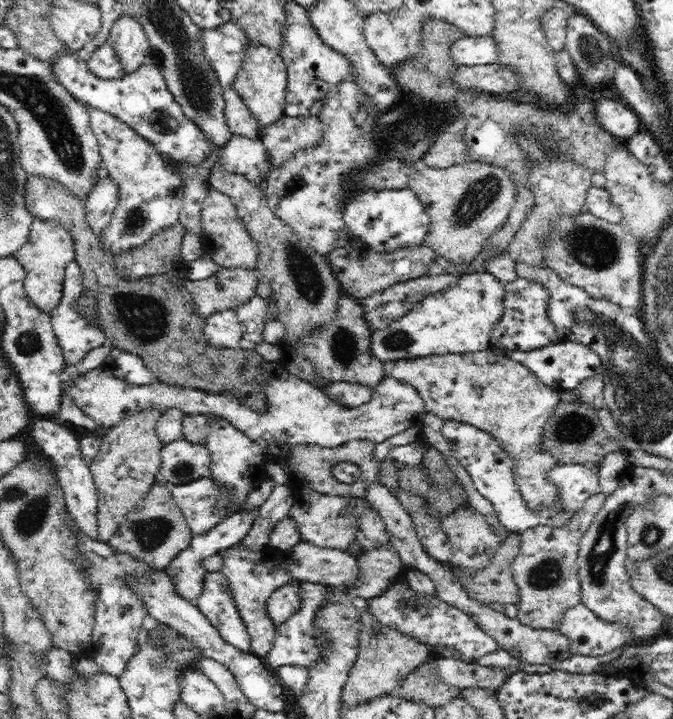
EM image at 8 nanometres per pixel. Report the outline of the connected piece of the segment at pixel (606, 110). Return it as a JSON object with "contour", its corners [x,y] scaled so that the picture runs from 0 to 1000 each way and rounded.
{"contour":[[[921,136],[884,138],[887,168],[912,191],[929,197],[949,179],[948,160]]]}

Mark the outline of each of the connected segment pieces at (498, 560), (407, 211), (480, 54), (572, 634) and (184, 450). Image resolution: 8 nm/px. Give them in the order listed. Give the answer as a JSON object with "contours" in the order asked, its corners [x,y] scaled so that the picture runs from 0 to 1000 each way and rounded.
{"contours":[[[[758,740],[740,759],[728,787],[709,793],[704,801],[695,803],[695,794],[684,794],[682,789],[670,787],[673,801],[682,804],[698,832],[724,843],[734,837],[752,844],[767,843],[771,836],[771,818],[762,805],[759,784],[770,771],[771,754],[771,741]]],[[[606,260],[544,264],[510,289],[510,305],[525,328],[532,328],[556,350],[585,350],[594,345],[629,341],[639,314],[630,285]]],[[[694,47],[676,56],[667,74],[681,90],[721,90],[734,88],[740,81],[740,65],[730,49]]],[[[863,837],[838,854],[826,875],[844,889],[853,911],[895,912],[938,890],[926,868],[897,865]]],[[[267,609],[242,619],[238,629],[239,651],[236,663],[241,669],[256,672],[257,675],[269,675],[282,673],[282,670],[300,666],[303,662],[312,663],[315,643],[305,618],[285,616],[285,613]]]]}

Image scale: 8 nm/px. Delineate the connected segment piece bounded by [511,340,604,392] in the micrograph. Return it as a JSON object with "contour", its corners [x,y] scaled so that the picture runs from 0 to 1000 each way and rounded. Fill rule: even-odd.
{"contour":[[[834,473],[831,477],[820,477],[808,484],[793,484],[783,490],[767,488],[759,491],[777,509],[826,545],[853,544],[853,540],[869,526],[883,523],[886,519],[896,517],[892,495],[872,484],[868,478],[853,474]]]}

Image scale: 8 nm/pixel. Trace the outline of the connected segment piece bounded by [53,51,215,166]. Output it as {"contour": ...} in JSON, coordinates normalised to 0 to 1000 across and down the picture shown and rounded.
{"contour":[[[105,71],[83,78],[79,102],[86,106],[86,114],[113,139],[168,159],[212,189],[229,209],[248,223],[299,231],[297,228],[306,220],[312,220],[312,214],[318,211],[319,202],[288,168],[276,163],[259,132],[251,128],[235,89],[215,86],[196,103],[174,110],[152,111],[131,97],[129,85],[116,82],[113,72]]]}

